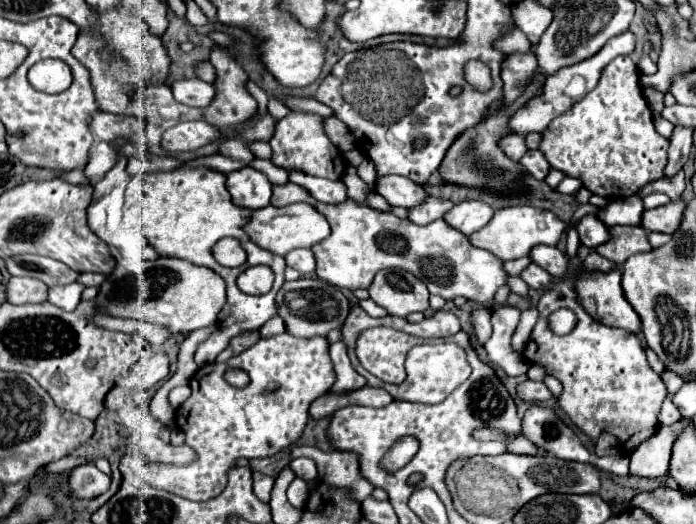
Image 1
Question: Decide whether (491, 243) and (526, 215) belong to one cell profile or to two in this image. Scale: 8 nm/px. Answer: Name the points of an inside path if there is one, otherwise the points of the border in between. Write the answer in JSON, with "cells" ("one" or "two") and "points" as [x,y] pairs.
{"cells":"one","points":[[513,237]]}

